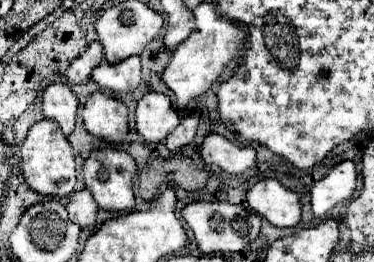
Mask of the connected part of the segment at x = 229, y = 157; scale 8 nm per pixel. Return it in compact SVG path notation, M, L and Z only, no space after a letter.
M215 133L205 137L201 157L205 165L217 165L229 175L241 175L247 169L251 169L257 161L253 147L235 145L223 135L215 135Z

